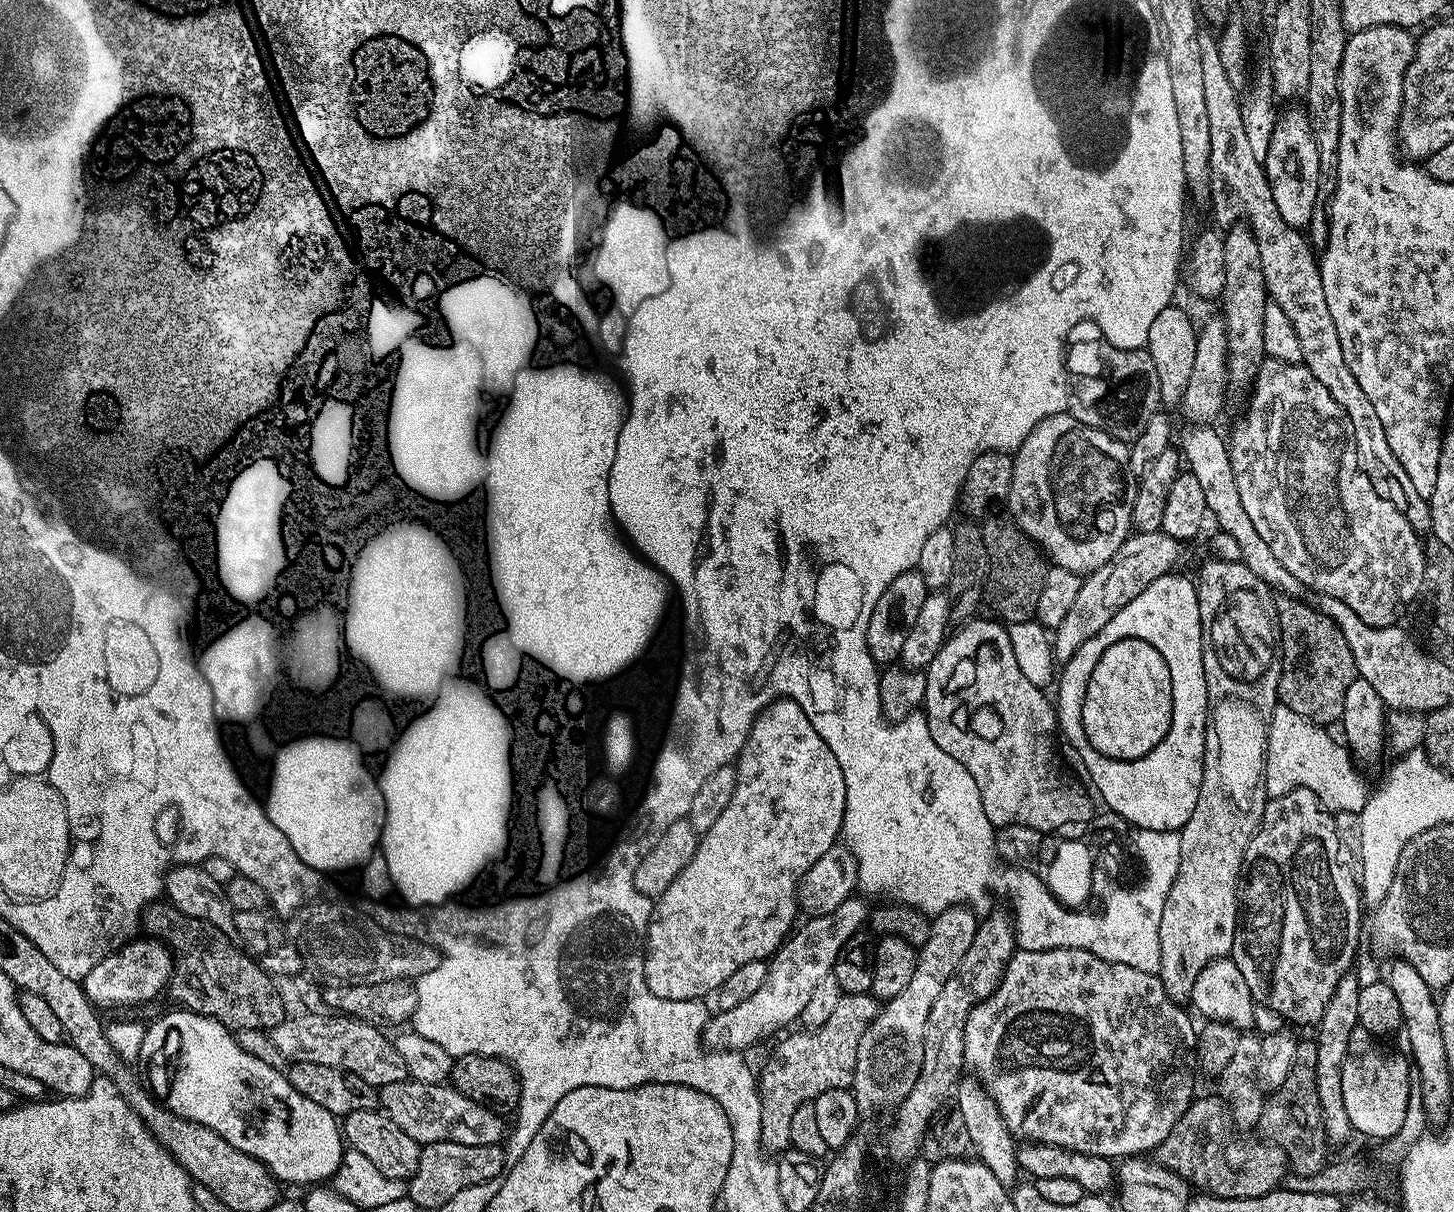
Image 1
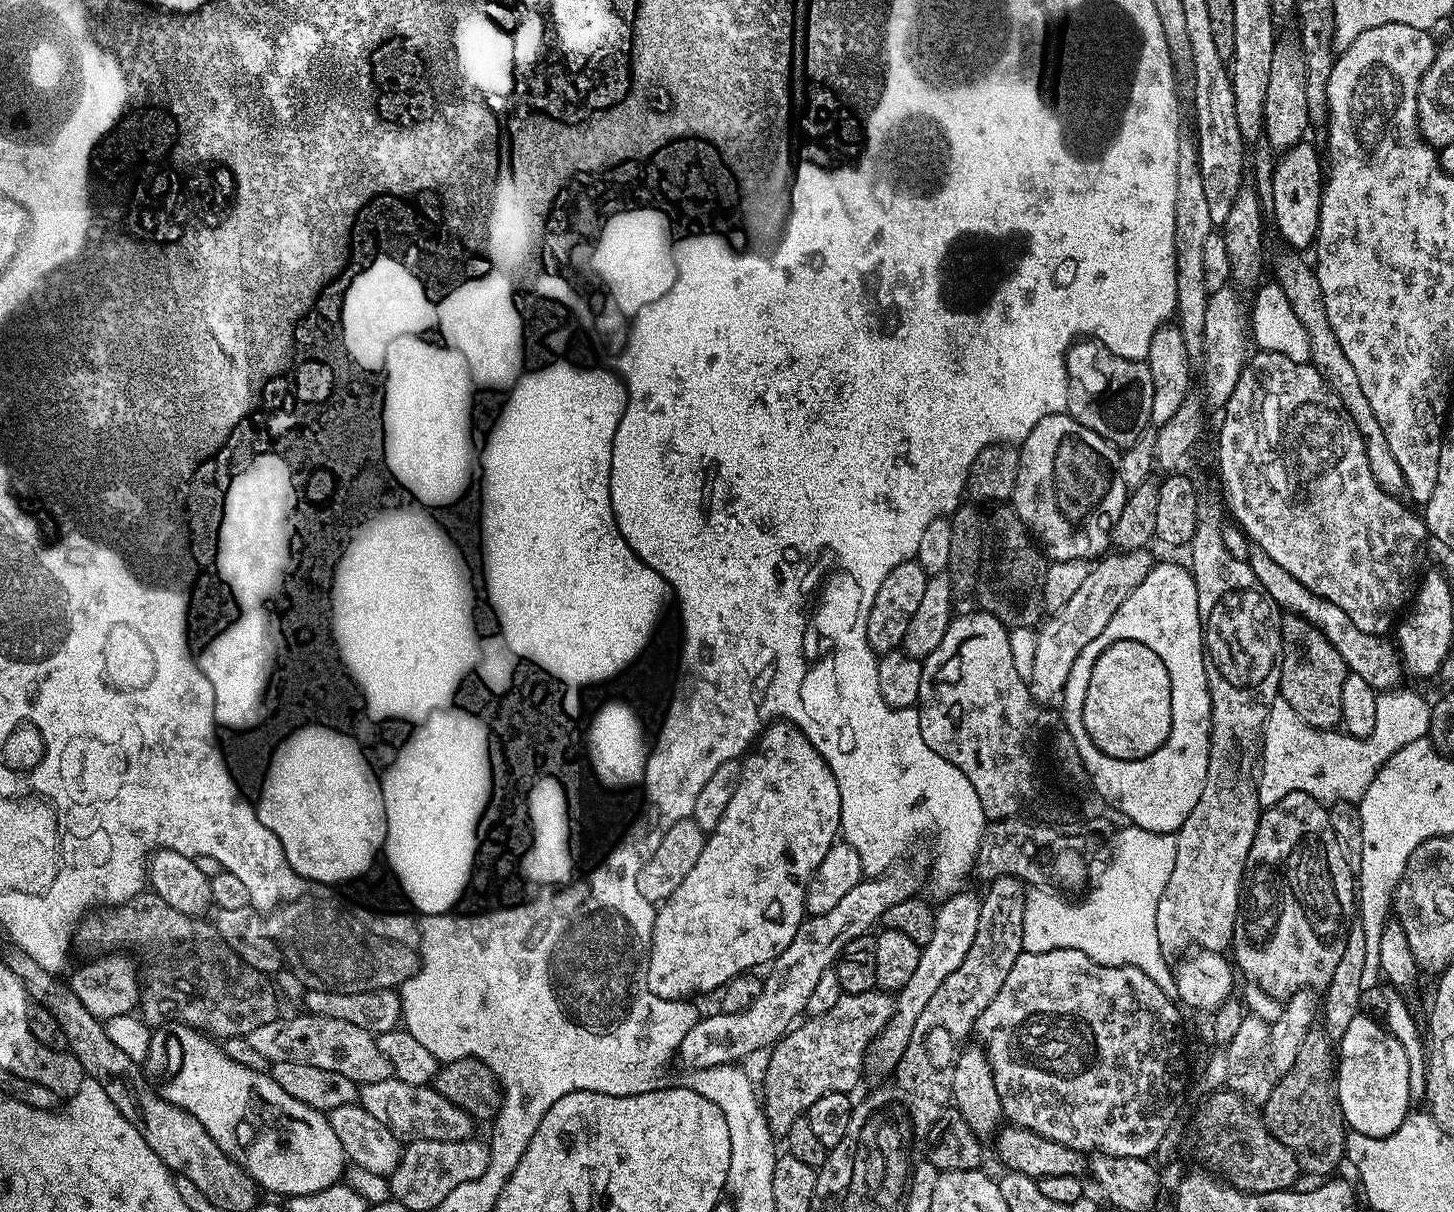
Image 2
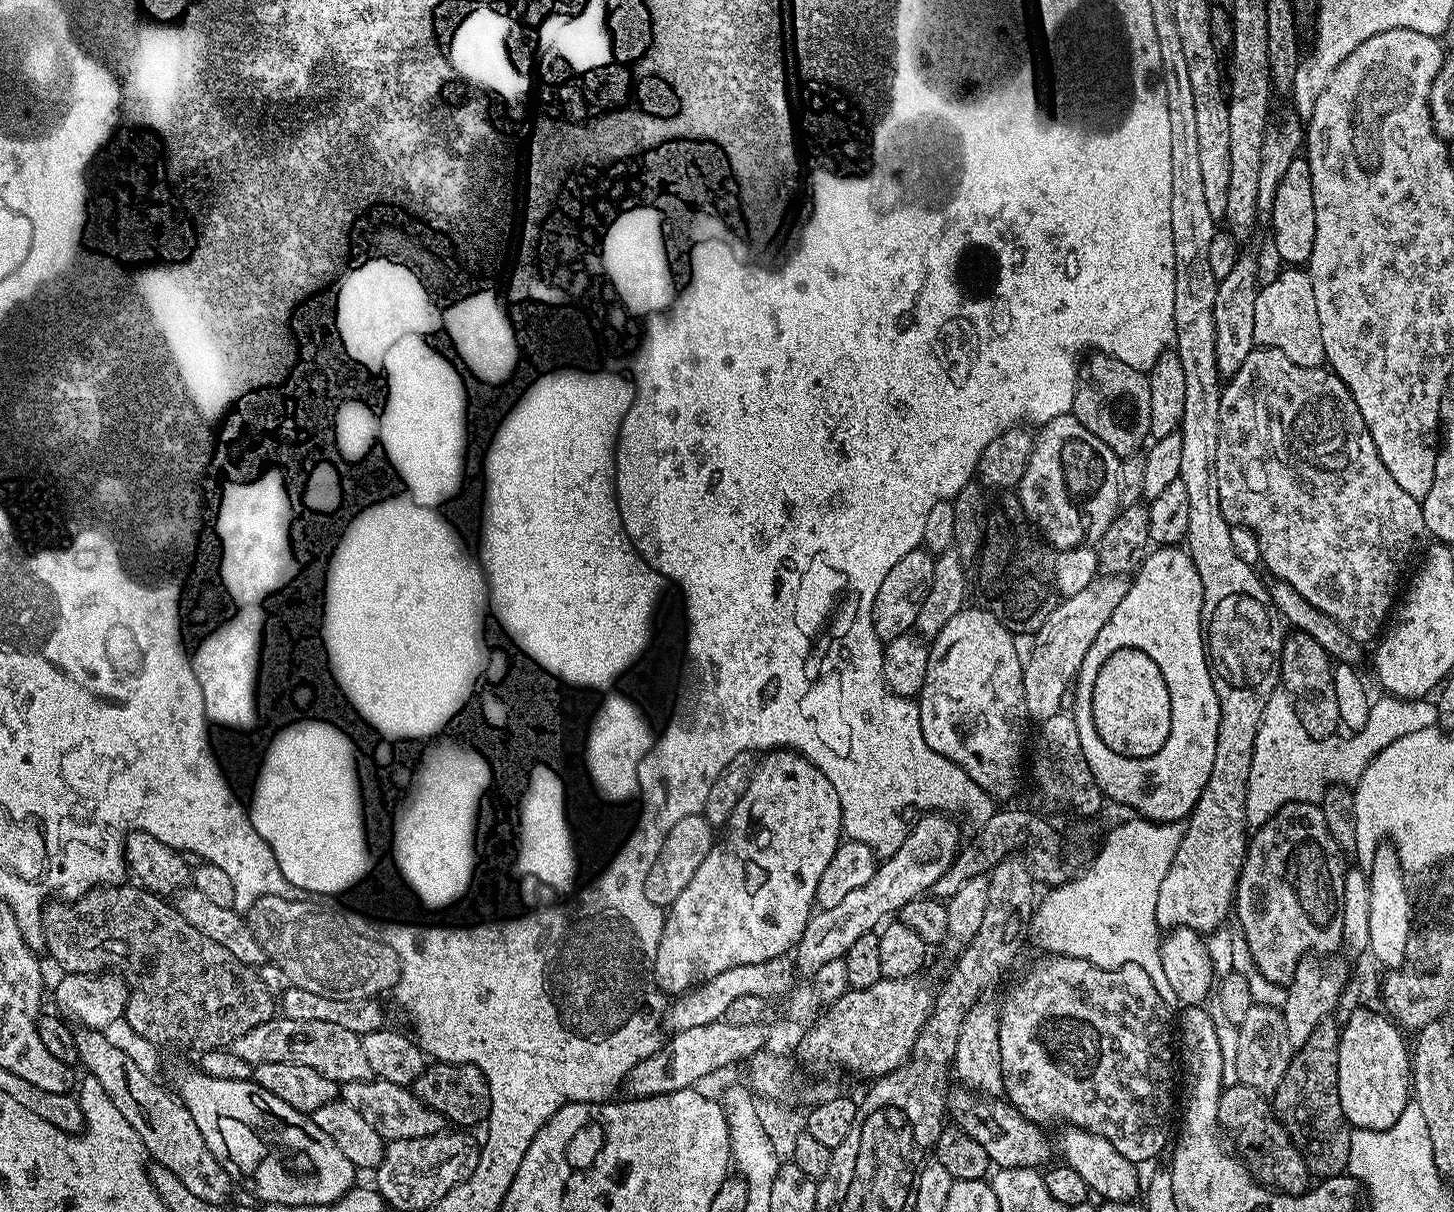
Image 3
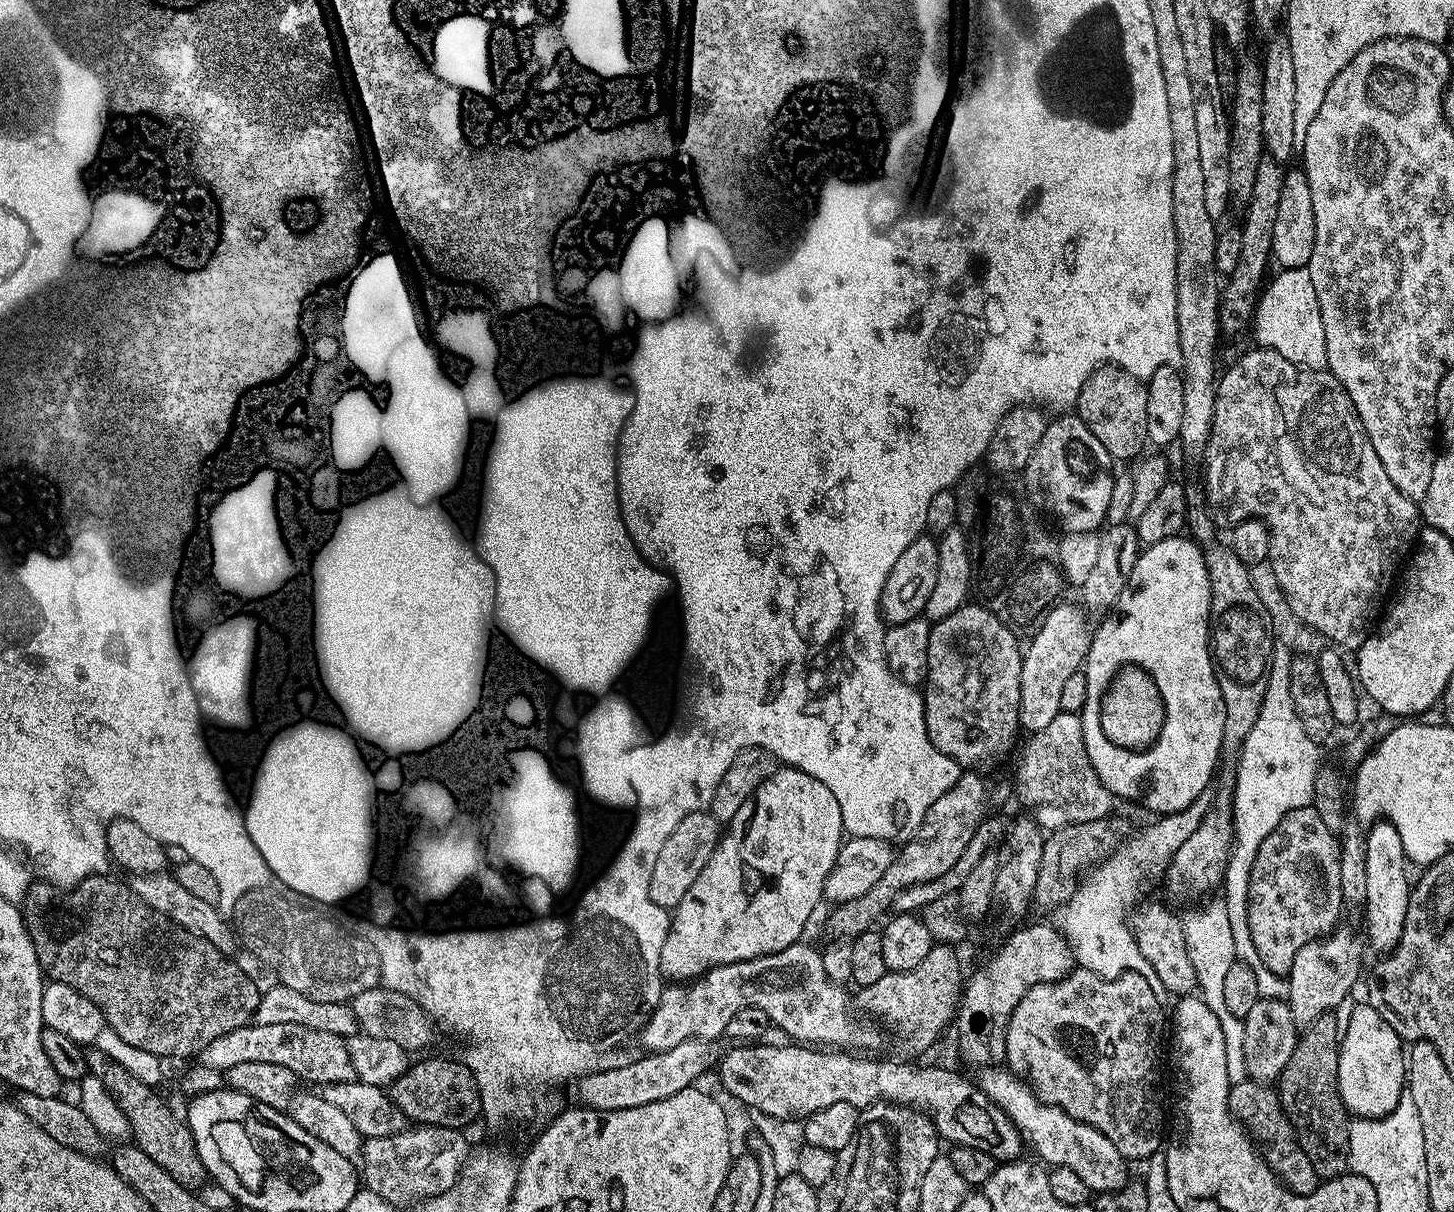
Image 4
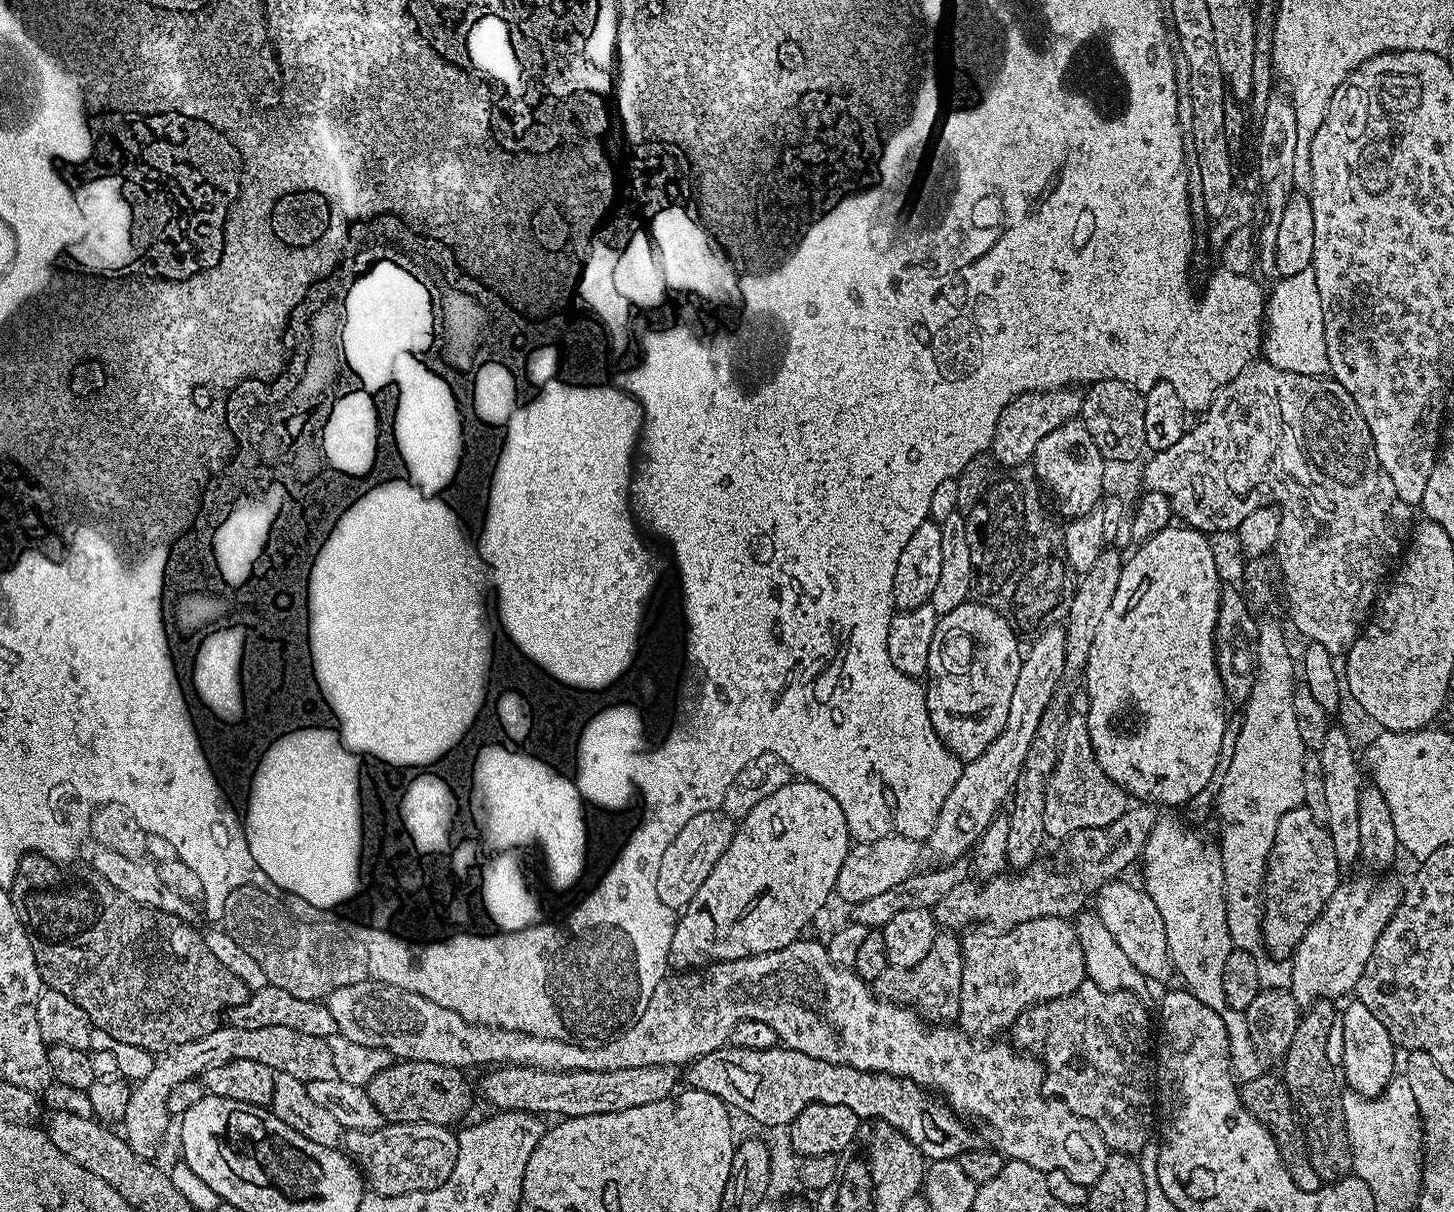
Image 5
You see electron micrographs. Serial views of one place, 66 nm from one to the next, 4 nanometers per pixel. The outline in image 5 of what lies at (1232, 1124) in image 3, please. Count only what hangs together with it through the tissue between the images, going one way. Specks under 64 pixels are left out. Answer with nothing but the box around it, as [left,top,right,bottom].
[1239,1074,1322,1192]

